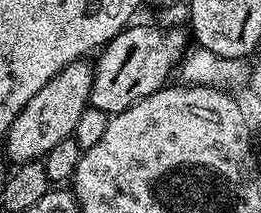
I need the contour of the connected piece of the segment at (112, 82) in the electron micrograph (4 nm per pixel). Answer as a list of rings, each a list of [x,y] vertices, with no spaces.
[[[128,26],[102,47],[99,62],[94,63],[90,105],[109,115],[120,114],[137,100],[168,85],[167,77],[182,63],[189,46],[188,35],[184,34],[179,30],[158,30],[155,26]]]

